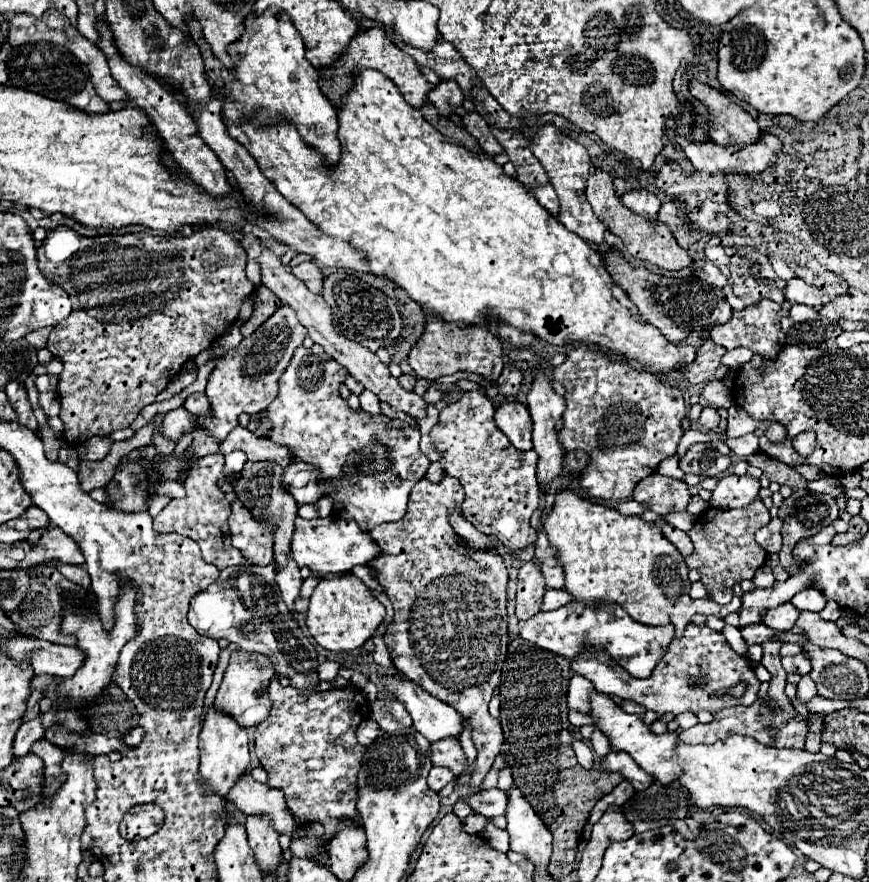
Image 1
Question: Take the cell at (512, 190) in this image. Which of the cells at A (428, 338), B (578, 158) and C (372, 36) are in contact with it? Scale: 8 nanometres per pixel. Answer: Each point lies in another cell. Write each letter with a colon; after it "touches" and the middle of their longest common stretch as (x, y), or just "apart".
A: touches (459, 324)
B: touches (571, 230)
C: touches (394, 84)

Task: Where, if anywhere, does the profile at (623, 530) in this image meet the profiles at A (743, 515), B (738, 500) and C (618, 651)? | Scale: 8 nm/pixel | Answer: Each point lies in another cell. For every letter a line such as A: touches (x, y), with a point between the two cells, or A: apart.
A: touches (719, 602)
B: apart
C: touches (637, 620)

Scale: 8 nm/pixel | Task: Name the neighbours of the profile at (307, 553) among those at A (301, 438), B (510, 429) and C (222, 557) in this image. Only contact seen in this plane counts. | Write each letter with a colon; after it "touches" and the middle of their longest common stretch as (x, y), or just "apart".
A: touches (351, 521)
B: apart
C: apart

